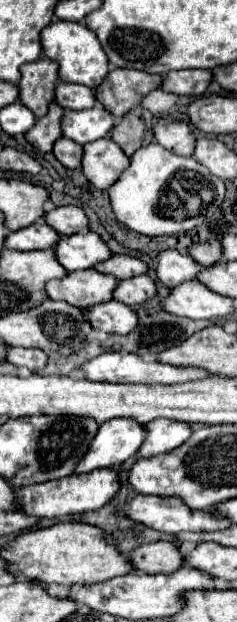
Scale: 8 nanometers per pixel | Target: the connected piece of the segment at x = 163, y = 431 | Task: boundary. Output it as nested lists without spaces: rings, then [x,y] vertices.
[[[166,418],[150,422],[148,438],[144,440],[144,446],[140,446],[140,454],[144,458],[152,458],[152,456],[170,452],[176,446],[184,444],[192,436],[192,432],[194,430],[188,422],[172,422]]]

